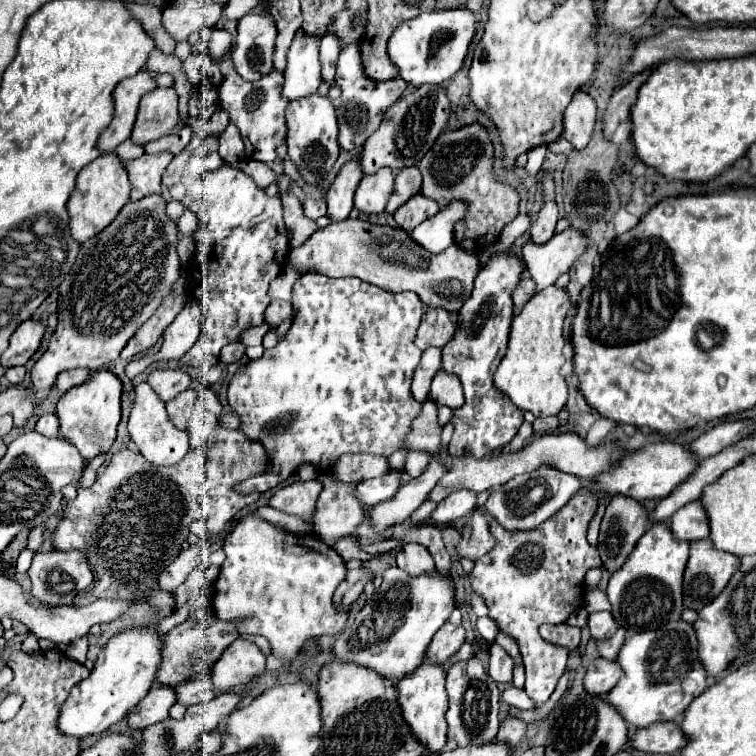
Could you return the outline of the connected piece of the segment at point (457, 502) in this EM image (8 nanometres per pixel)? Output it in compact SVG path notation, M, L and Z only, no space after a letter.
M460 489L438 503L438 507L430 515L430 519L436 525L452 523L452 521L468 515L474 507L476 507L476 493L469 489Z

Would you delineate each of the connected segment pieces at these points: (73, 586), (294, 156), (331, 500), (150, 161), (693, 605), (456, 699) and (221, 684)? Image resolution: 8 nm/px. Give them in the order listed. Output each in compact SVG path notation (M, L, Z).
M80 551L36 553L28 575L32 579L32 595L48 605L72 605L74 595L92 583L92 571Z
M310 95L308 99L298 99L296 103L288 103L286 111L286 147L292 163L298 167L302 177L318 175L324 177L330 173L332 165L340 155L338 145L338 123L336 123L336 109L328 97Z
M320 471L318 477L324 483L324 491L316 501L312 523L316 537L332 547L340 537L354 533L364 521L366 509L352 493L354 485L336 483L328 471Z
M144 153L134 161L126 161L126 171L132 183L130 201L138 201L146 195L160 193L160 179L172 157L174 157L172 153L158 153L158 155Z
M708 539L692 541L682 581L682 597L686 597L684 607L700 611L700 607L708 605L726 587L738 567L738 557L716 551Z
M478 657L454 663L448 669L446 691L448 691L448 703L450 703L446 713L448 737L456 739L458 747L484 745L484 743L496 741L496 733L500 725L500 719L498 719L500 691L498 691L498 685L492 681L492 677L486 675Z
M236 639L216 661L212 669L214 687L244 693L252 679L258 679L266 669L264 653L246 639Z

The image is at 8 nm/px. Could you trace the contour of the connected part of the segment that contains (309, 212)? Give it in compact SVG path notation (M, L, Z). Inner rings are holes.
M304 199L302 201L304 215L310 219L318 219L326 215L326 201L324 199Z

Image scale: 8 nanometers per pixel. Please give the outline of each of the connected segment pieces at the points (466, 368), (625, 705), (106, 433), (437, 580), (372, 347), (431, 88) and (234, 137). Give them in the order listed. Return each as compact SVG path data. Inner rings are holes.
M506 251L494 255L478 273L472 295L458 311L458 331L454 339L450 339L442 347L442 371L456 375L464 389L464 405L460 409L454 409L452 413L454 435L448 445L448 453L452 457L488 457L508 445L524 421L522 411L518 407L512 407L512 403L508 403L508 399L504 399L504 395L498 395L498 391L492 387L492 375L502 361L508 345L514 307L512 289L520 281L522 273L524 263L518 257L512 257Z
M674 621L668 627L644 633L628 633L616 661L622 667L622 677L614 689L608 691L606 701L634 727L648 727L652 723L676 721L686 707L706 689L706 673L698 661L698 641L692 625Z
M100 369L92 373L92 379L88 383L68 391L58 401L56 415L60 421L60 435L80 451L84 463L88 463L102 451L110 451L120 421L120 395L122 395L120 379L114 373Z
M398 567L384 571L384 581L372 599L358 611L354 623L344 627L334 641L332 653L336 661L362 665L384 675L386 679L402 679L416 671L424 661L424 651L434 633L446 623L454 609L452 581L438 571L432 575L410 577Z
M306 271L304 275L300 275L300 279L294 285L292 303L294 303L294 321L292 321L290 331L286 333L286 337L276 347L266 349L262 357L250 359L246 365L240 365L238 371L234 373L230 385L228 385L228 405L240 417L240 431L250 441L262 443L264 449L266 449L268 461L270 461L270 467L266 469L266 473L249 478L234 487L234 490L241 494L263 493L272 489L288 479L304 463L310 463L318 469L330 469L332 463L344 453L370 453L370 455L388 457L396 449L400 449L404 437L410 431L412 417L416 417L416 413L420 413L420 407L422 407L420 403L412 403L412 395L408 391L412 371L416 369L416 363L420 361L420 355L422 355L422 351L418 351L418 347L414 345L416 327L420 325L420 319L424 315L422 301L416 293L390 293L390 291L384 291L376 285L360 281L358 277L338 277L338 279L334 279L334 277L326 277L322 273L316 273L316 271Z
M424 85L404 95L398 103L394 103L382 119L378 131L366 139L360 153L360 167L364 175L372 175L382 167L388 167L392 173L416 165L422 155L432 147L436 137L442 133L448 119L448 97L440 85Z
M228 125L228 129L220 135L219 149L220 157L226 163L238 163L244 157L244 143L240 139L240 133L236 131L236 125Z

